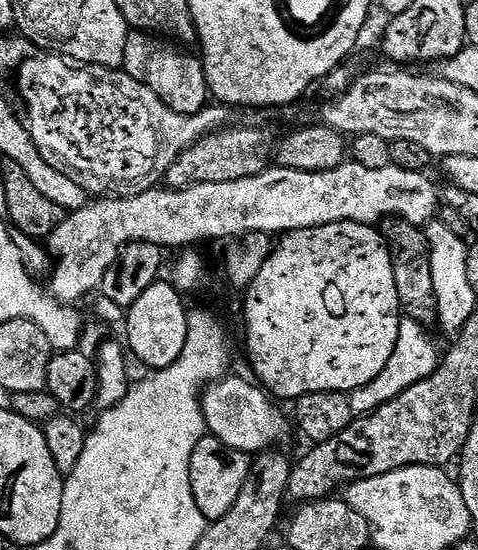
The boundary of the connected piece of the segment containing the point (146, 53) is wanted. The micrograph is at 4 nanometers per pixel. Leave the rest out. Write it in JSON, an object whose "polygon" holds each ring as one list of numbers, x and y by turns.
{"polygon":[[131,31,125,43,125,59,122,72,127,73,137,83,145,83,153,95,157,95,173,111,181,111,181,115,193,115,209,104,209,86,205,79,203,62,191,53,182,53,178,44,158,35]]}

